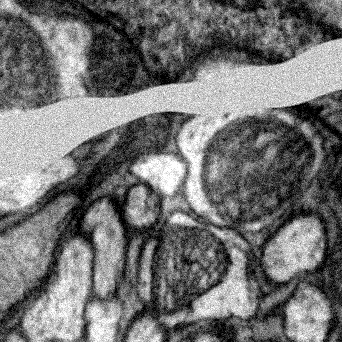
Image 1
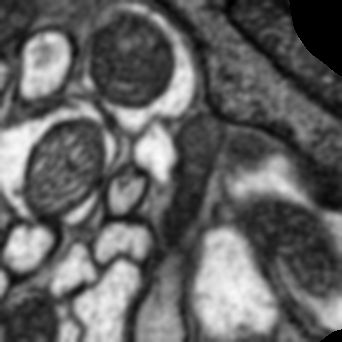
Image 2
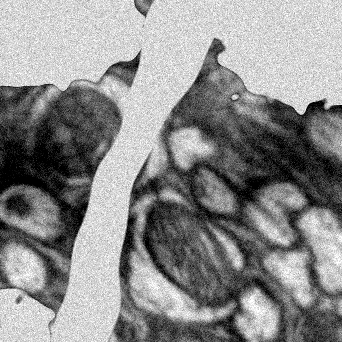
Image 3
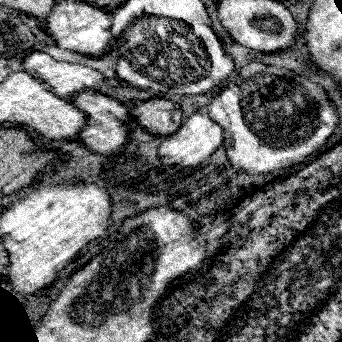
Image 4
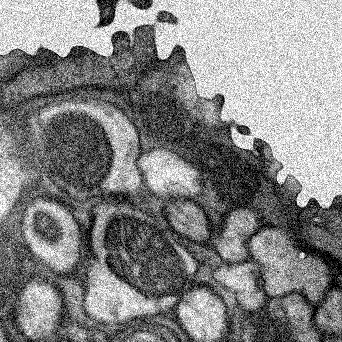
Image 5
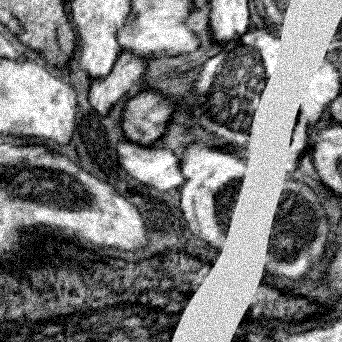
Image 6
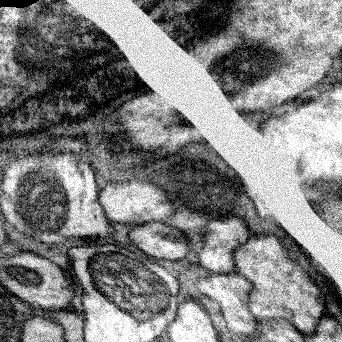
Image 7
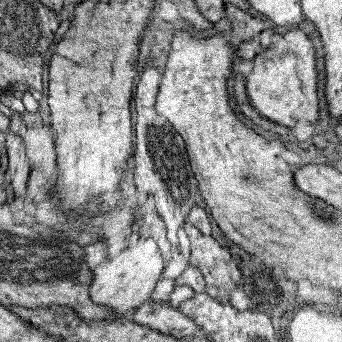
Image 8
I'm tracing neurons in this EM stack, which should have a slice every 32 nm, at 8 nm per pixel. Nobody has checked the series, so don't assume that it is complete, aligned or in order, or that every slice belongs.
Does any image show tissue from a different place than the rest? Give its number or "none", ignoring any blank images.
8

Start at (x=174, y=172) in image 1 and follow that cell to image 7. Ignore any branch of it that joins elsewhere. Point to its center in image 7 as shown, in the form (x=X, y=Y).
(x=128, y=204)

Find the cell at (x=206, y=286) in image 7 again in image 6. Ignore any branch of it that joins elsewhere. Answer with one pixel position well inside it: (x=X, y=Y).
(x=146, y=33)

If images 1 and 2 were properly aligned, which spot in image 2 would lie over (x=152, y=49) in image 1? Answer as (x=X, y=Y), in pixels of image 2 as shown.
(x=239, y=111)

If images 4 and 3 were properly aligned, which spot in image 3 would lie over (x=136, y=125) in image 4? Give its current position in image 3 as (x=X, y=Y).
(x=243, y=196)

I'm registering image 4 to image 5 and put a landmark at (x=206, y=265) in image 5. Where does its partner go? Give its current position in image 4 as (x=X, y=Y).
(x=112, y=80)

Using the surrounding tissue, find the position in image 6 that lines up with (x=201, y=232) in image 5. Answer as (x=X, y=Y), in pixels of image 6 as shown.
(x=135, y=107)

